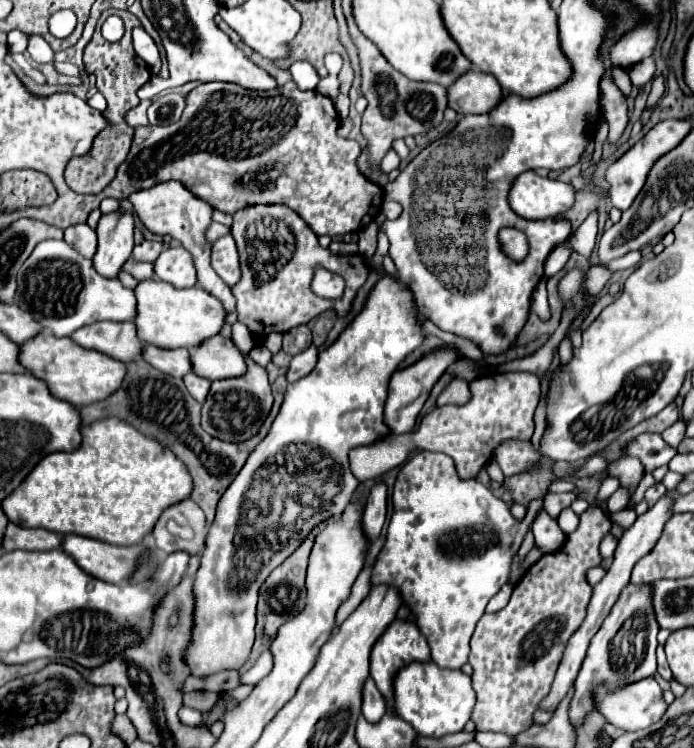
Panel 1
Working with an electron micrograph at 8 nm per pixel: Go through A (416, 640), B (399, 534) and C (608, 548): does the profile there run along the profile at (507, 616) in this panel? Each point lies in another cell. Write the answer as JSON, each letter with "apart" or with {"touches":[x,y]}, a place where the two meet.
{"A":"apart","B":{"touches":[471,636]},"C":{"touches":[599,545]}}

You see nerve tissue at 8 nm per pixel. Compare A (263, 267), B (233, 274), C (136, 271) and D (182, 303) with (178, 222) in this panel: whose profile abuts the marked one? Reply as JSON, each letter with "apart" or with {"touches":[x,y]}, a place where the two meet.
{"A":{"touches":[234,298]},"B":{"touches":[215,270]},"C":"apart","D":{"touches":[213,296]}}

